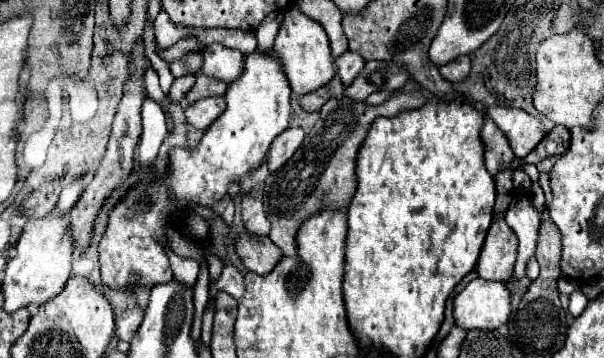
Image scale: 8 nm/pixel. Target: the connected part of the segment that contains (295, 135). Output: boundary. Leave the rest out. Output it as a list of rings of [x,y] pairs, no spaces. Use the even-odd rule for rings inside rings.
[[[291,126],[285,132],[281,132],[279,138],[273,140],[273,144],[269,146],[269,152],[267,152],[267,166],[271,172],[279,170],[287,162],[287,158],[295,154],[295,150],[303,142],[303,136],[305,134],[299,126]]]

